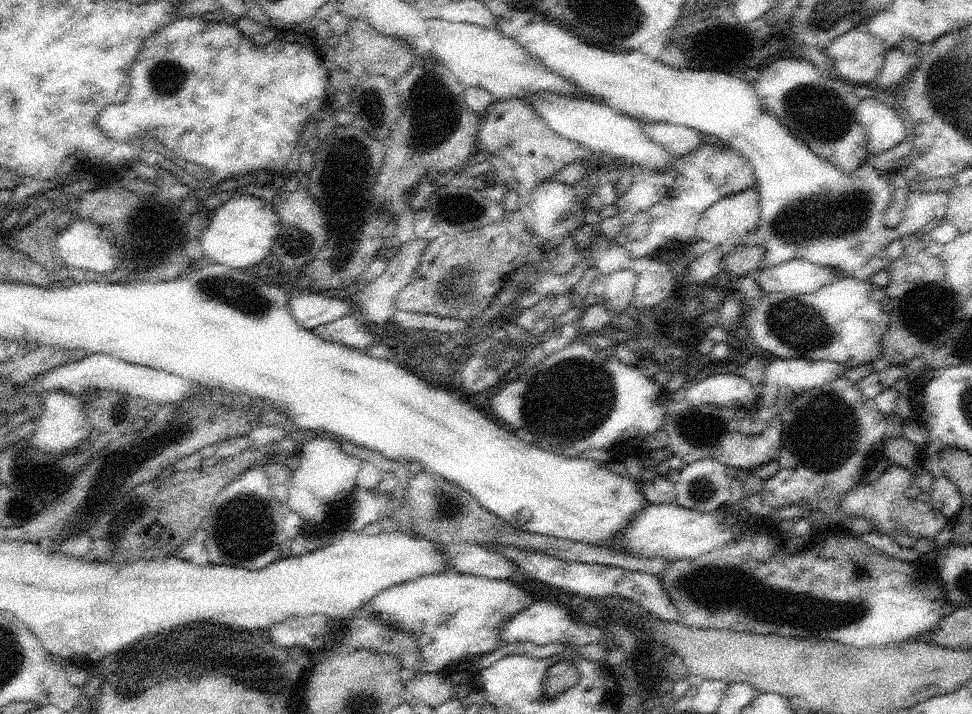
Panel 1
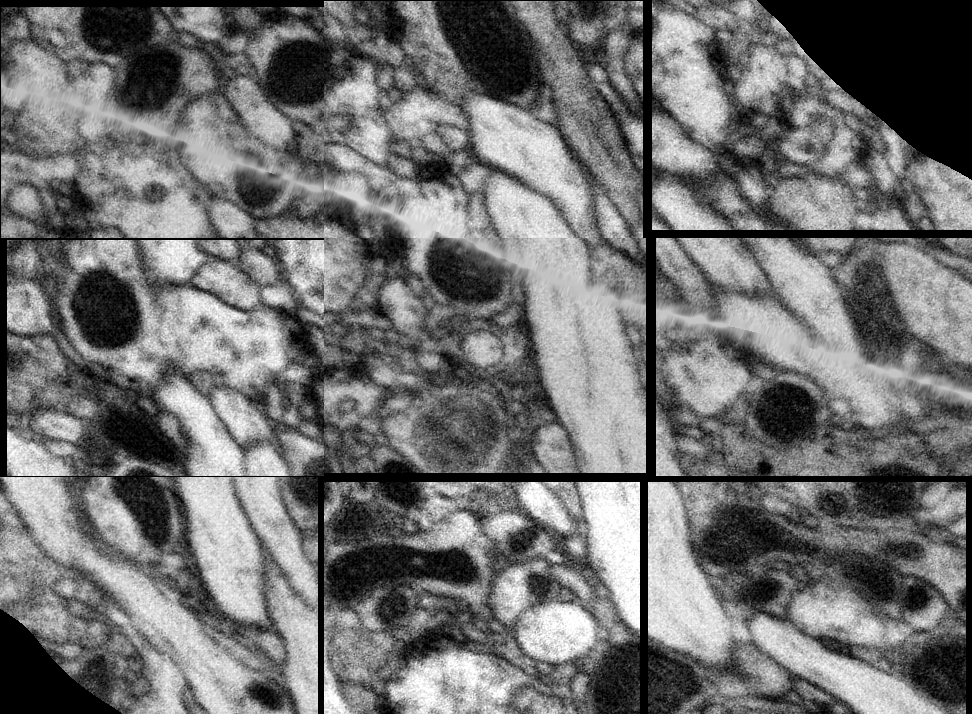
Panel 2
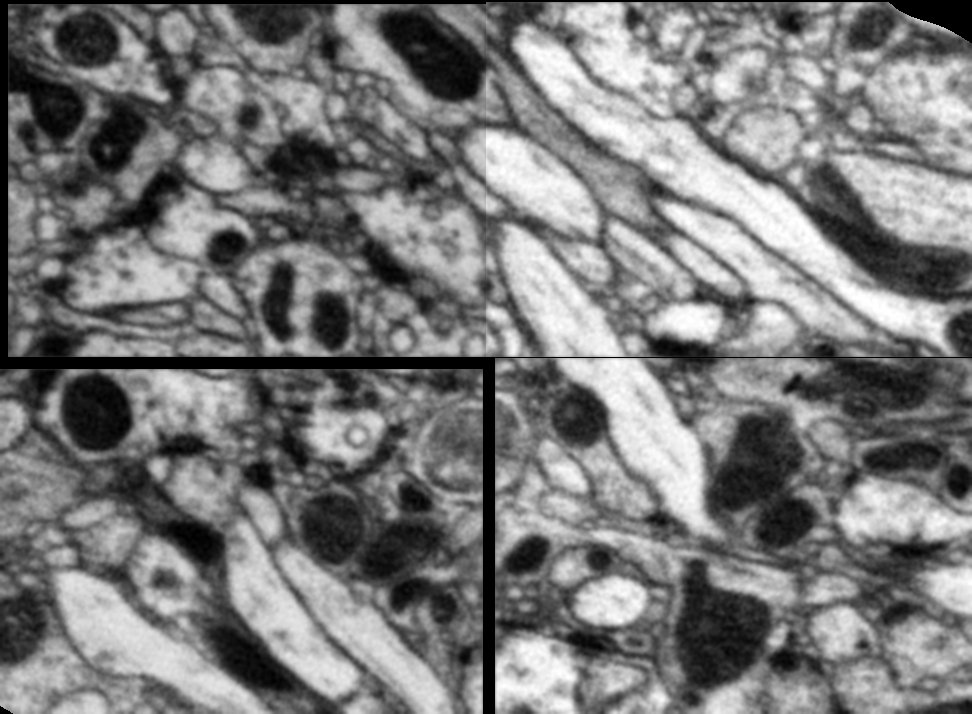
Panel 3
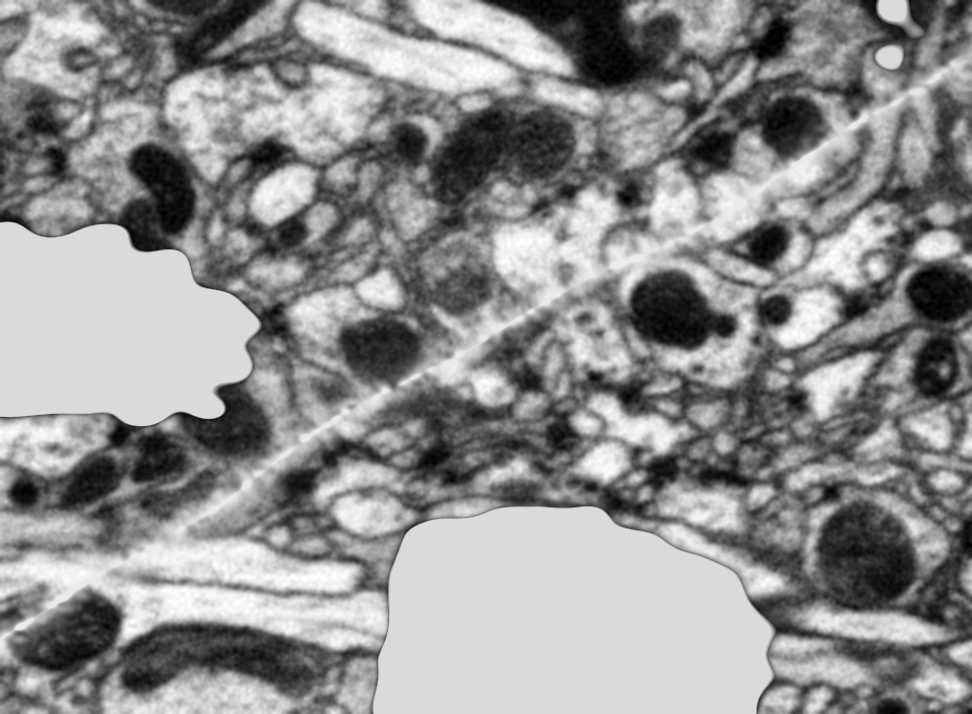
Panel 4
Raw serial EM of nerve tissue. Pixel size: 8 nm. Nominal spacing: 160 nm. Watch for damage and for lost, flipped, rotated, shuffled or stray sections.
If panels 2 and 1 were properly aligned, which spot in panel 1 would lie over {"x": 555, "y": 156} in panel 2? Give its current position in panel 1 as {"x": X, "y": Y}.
{"x": 581, "y": 553}

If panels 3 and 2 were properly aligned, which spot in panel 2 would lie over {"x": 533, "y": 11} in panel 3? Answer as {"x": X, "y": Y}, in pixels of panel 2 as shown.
{"x": 602, "y": 28}

